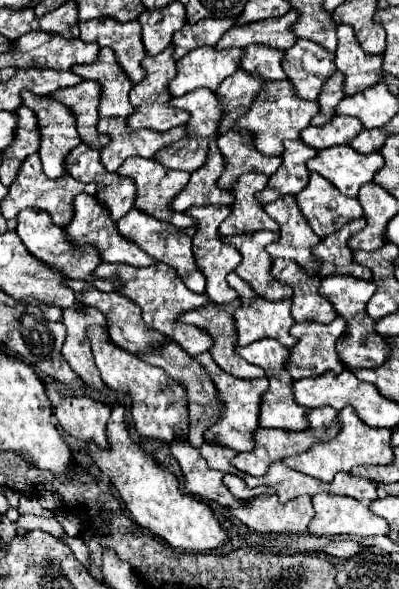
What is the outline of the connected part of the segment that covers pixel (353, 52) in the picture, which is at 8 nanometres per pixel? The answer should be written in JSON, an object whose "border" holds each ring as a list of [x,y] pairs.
{"border":[[[338,24],[338,50],[336,68],[344,74],[344,96],[358,94],[368,86],[374,86],[382,78],[382,56],[368,56],[356,40],[352,26]]]}

